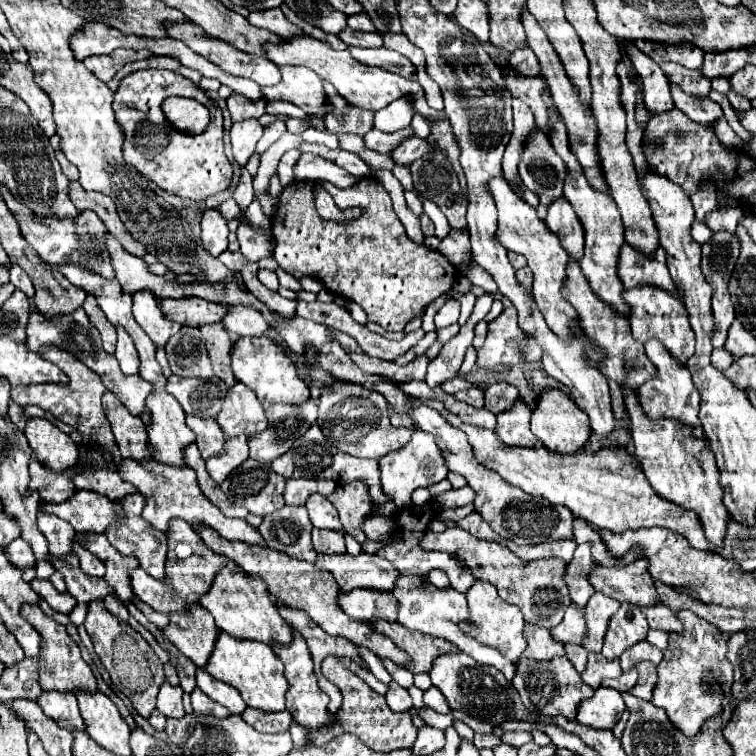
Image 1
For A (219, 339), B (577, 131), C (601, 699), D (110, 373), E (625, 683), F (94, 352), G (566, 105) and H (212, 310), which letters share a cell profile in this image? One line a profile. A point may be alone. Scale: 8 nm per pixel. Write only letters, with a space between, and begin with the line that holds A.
A
B G
C
D F
E
H

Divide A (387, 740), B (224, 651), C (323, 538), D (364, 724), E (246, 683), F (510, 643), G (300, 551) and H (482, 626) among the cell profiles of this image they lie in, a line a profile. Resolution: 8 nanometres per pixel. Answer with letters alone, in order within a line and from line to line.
A D
B E
C
F H
G

